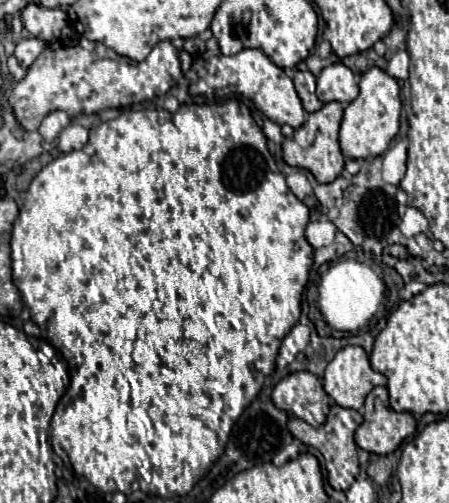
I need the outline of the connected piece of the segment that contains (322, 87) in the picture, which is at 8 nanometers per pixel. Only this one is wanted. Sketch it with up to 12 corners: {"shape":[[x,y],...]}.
{"shape":[[332,63],[318,75],[322,103],[348,105],[358,83],[346,65]]}

